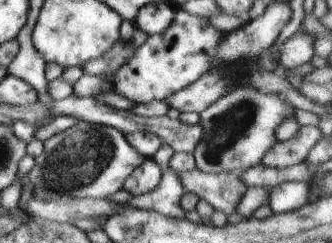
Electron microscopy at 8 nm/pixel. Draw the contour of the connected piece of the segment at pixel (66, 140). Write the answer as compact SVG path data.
M84 121L50 137L45 144L46 148L35 158L36 165L30 173L18 180L22 189L33 184L32 196L38 199L56 199L64 195L88 199L106 198L122 190L126 179L145 159L127 143L120 131Z

